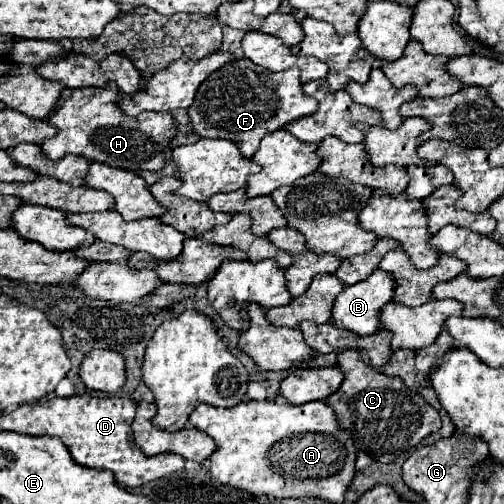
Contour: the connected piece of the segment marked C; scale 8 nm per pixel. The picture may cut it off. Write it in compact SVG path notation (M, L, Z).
M356 349L340 353L338 367L346 379L340 389L328 397L328 403L336 407L334 411L340 427L344 427L356 447L368 453L374 461L392 463L400 453L414 449L424 437L440 429L438 411L430 407L422 395L406 387L400 377L390 377L370 367Z

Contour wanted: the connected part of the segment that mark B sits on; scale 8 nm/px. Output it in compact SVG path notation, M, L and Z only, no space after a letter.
M380 269L374 271L366 281L360 281L356 285L346 287L336 297L336 303L332 309L332 323L340 329L354 331L362 337L374 335L380 329L380 309L394 299L394 287L396 287L396 283L394 283L392 275L388 275L386 271L380 271Z

